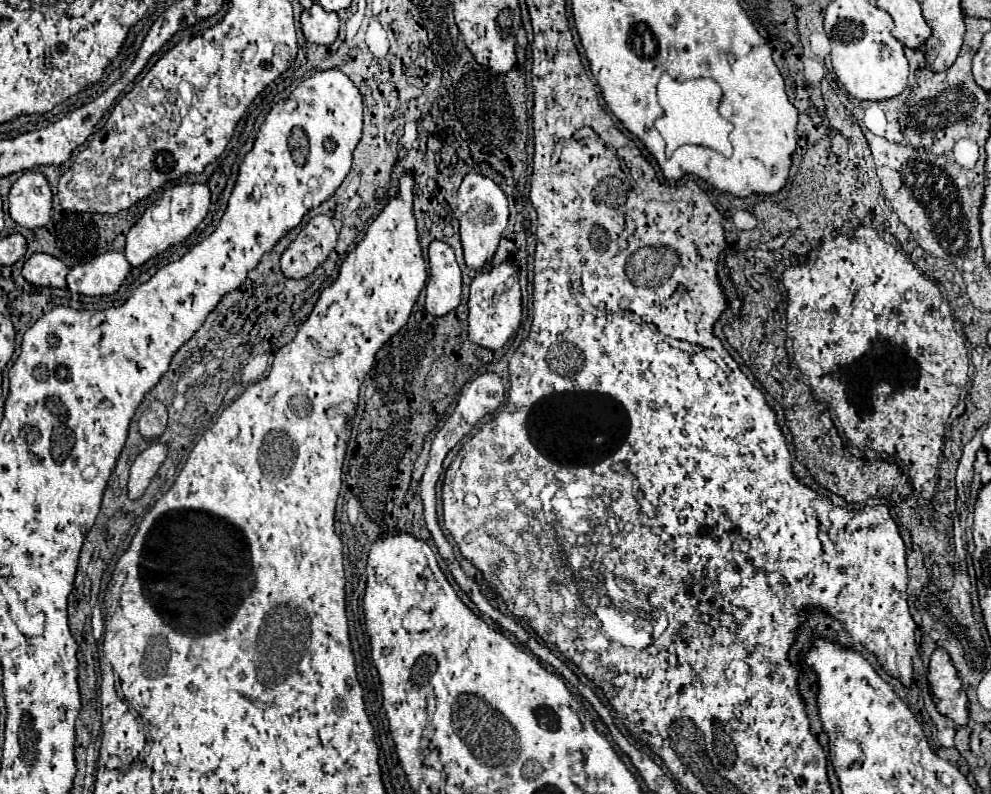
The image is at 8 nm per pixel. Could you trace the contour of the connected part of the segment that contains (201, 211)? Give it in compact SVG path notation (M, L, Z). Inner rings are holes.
M178 184L172 188L172 204L170 204L170 218L166 222L156 222L152 218L150 208L144 212L144 216L130 228L126 236L126 250L124 256L132 266L140 266L148 262L150 258L162 254L166 248L180 244L186 236L190 236L196 226L206 218L210 208L210 188L206 184Z

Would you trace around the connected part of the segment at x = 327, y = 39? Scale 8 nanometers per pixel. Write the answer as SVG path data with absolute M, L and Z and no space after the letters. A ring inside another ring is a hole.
M318 2L302 12L300 18L304 38L314 44L332 44L338 36L340 20L336 12L326 12Z

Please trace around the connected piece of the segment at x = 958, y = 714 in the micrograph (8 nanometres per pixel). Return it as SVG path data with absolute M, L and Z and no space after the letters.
M938 648L930 656L928 680L938 712L954 720L958 726L964 726L968 722L968 698L946 650Z

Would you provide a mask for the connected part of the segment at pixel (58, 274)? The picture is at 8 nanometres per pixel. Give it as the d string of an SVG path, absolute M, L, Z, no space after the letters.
M32 254L24 268L22 276L34 286L50 286L50 288L66 288L68 266L50 254Z

